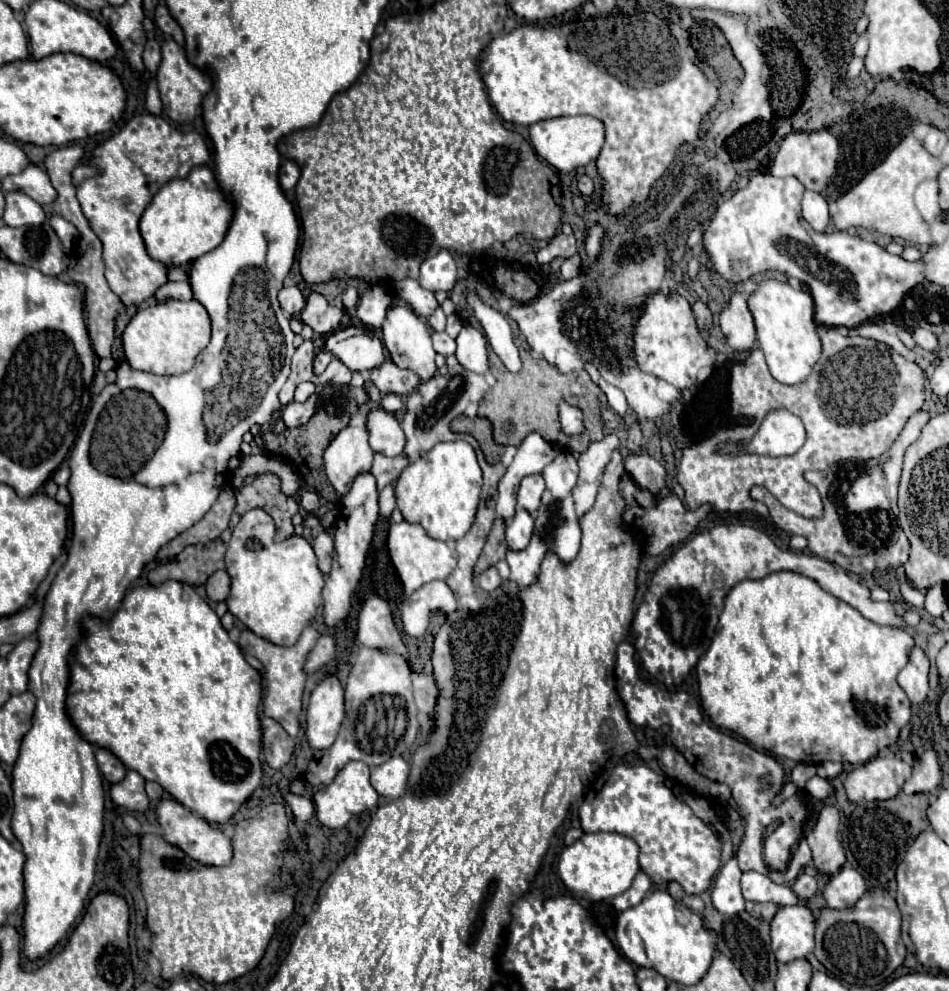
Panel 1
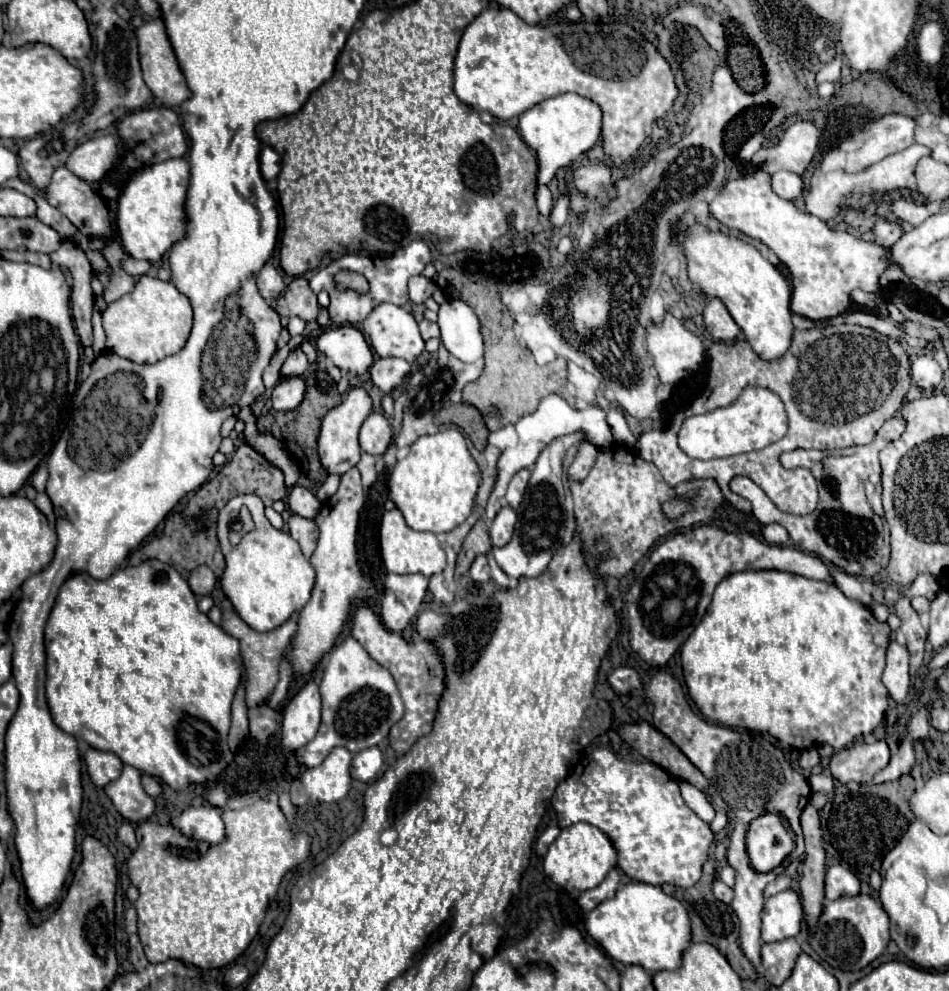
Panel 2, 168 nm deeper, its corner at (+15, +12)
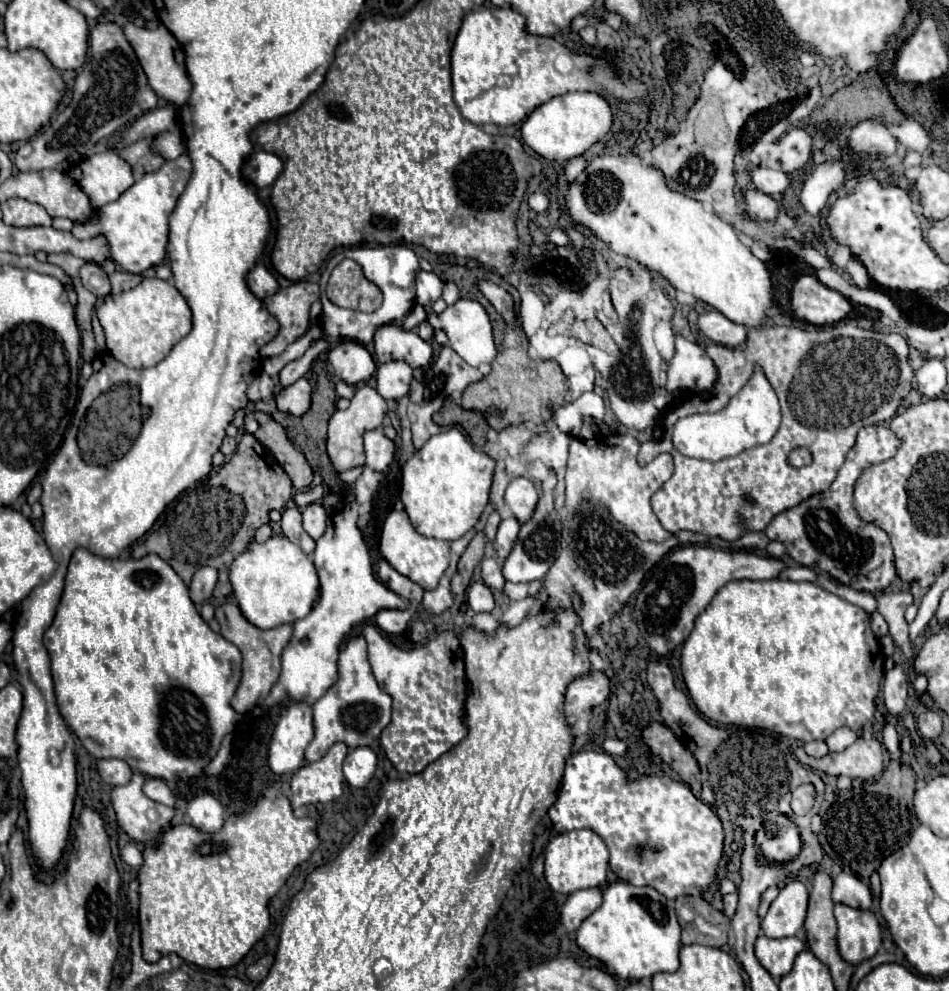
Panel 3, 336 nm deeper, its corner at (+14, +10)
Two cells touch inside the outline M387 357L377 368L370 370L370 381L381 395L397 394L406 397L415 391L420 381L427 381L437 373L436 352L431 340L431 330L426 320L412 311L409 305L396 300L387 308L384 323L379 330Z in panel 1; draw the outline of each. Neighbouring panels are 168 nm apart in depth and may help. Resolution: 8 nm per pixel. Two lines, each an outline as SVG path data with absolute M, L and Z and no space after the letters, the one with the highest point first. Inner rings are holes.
M399 300L390 305L379 334L386 349L387 358L392 359L396 366L414 372L421 381L427 381L435 376L437 367L434 358L437 353L433 348L430 327L426 320L410 309L409 305Z
M386 357L377 368L370 370L370 381L381 395L397 394L406 397L420 385L420 378L414 372L402 369Z

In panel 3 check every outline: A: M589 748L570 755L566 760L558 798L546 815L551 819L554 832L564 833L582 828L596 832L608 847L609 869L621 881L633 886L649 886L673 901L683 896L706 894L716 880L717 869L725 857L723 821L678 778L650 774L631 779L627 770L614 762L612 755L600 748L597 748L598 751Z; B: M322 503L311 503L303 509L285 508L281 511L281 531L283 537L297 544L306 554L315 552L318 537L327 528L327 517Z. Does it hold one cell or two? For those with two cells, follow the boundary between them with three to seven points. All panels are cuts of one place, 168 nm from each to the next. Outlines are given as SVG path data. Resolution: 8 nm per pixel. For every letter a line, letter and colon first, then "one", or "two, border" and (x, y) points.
A: one
B: two, border (301, 509), (303, 529), (315, 541)

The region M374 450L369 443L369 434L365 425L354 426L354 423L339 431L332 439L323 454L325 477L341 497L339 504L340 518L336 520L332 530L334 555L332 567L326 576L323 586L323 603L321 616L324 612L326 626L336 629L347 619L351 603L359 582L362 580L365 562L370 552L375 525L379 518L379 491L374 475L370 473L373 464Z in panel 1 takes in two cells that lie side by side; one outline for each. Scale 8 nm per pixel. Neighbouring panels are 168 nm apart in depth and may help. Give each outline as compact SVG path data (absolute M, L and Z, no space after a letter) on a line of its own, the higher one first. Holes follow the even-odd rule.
M351 423L332 439L323 454L323 466L325 477L340 497L348 494L358 475L370 472L373 456L374 450L370 446L369 434L363 423L360 423L360 426L354 426L354 423Z
M370 472L358 475L348 494L341 497L338 506L340 518L336 520L336 525L332 530L334 540L332 567L326 576L322 592L321 616L324 612L324 622L326 622L326 626L333 626L332 629L336 629L347 619L352 608L354 593L364 575L365 562L375 533L374 526L379 518L378 500L377 481Z

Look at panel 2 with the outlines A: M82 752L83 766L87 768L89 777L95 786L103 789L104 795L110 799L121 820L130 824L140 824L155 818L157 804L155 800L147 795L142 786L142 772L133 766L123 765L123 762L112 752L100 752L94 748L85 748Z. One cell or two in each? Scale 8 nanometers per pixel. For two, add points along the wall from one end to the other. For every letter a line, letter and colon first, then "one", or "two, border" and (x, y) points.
A: two, border (124, 765), (118, 778), (110, 781), (102, 788)

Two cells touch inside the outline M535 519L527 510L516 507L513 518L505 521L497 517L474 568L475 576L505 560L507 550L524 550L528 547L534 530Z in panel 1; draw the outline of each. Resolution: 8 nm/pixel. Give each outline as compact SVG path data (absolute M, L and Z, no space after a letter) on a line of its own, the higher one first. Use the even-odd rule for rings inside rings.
M516 507L513 518L505 521L505 537L509 549L524 550L528 547L535 525L535 519L527 510Z
M500 517L494 519L484 549L482 549L482 553L476 561L475 576L483 573L490 566L495 566L499 560L505 560L505 554L509 550L505 530L505 520L502 520Z

